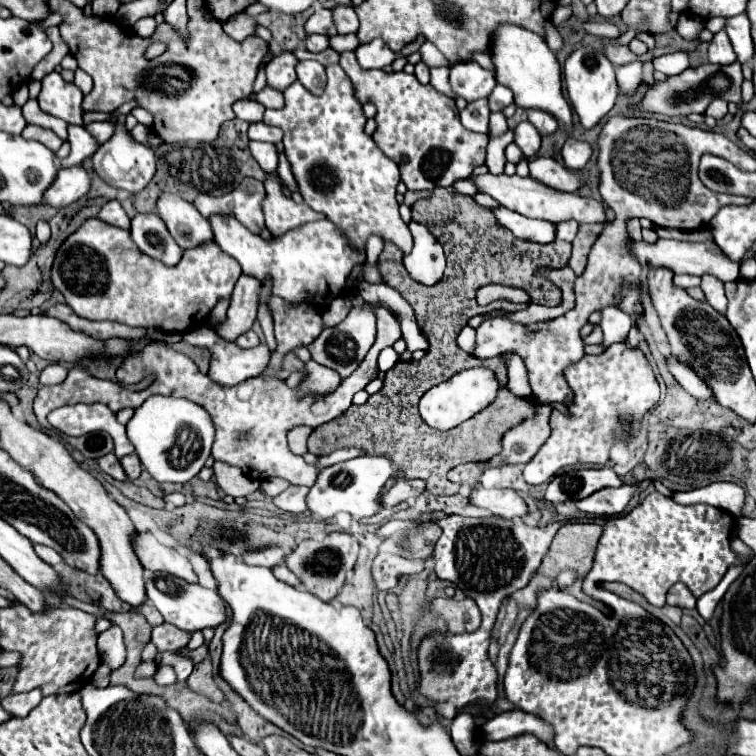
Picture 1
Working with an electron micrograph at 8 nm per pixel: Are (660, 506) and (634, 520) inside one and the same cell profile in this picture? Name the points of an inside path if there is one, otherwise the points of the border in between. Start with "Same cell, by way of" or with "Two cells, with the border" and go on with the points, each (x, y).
Same cell, by way of (661, 521)

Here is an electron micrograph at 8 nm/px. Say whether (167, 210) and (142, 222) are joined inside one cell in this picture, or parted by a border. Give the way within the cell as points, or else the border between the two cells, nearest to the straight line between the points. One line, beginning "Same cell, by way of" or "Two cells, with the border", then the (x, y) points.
Two cells, with the border (155, 211), (165, 222), (177, 245), (184, 250)

